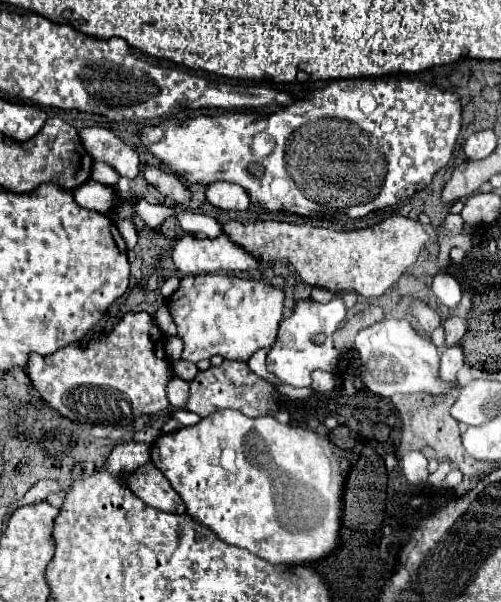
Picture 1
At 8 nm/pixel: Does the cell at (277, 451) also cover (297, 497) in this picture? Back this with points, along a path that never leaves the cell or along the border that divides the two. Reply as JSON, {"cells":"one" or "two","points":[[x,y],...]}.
{"cells":"one","points":[[294,473]]}

